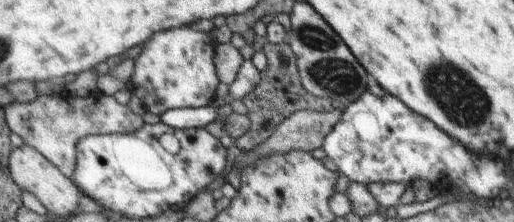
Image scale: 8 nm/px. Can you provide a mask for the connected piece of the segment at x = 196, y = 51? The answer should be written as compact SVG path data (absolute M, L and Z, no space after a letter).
M186 26L166 30L150 38L135 60L135 73L130 84L133 92L145 103L147 111L162 117L171 109L206 107L218 84L218 74L214 72L212 64L214 48L208 38L208 34Z

